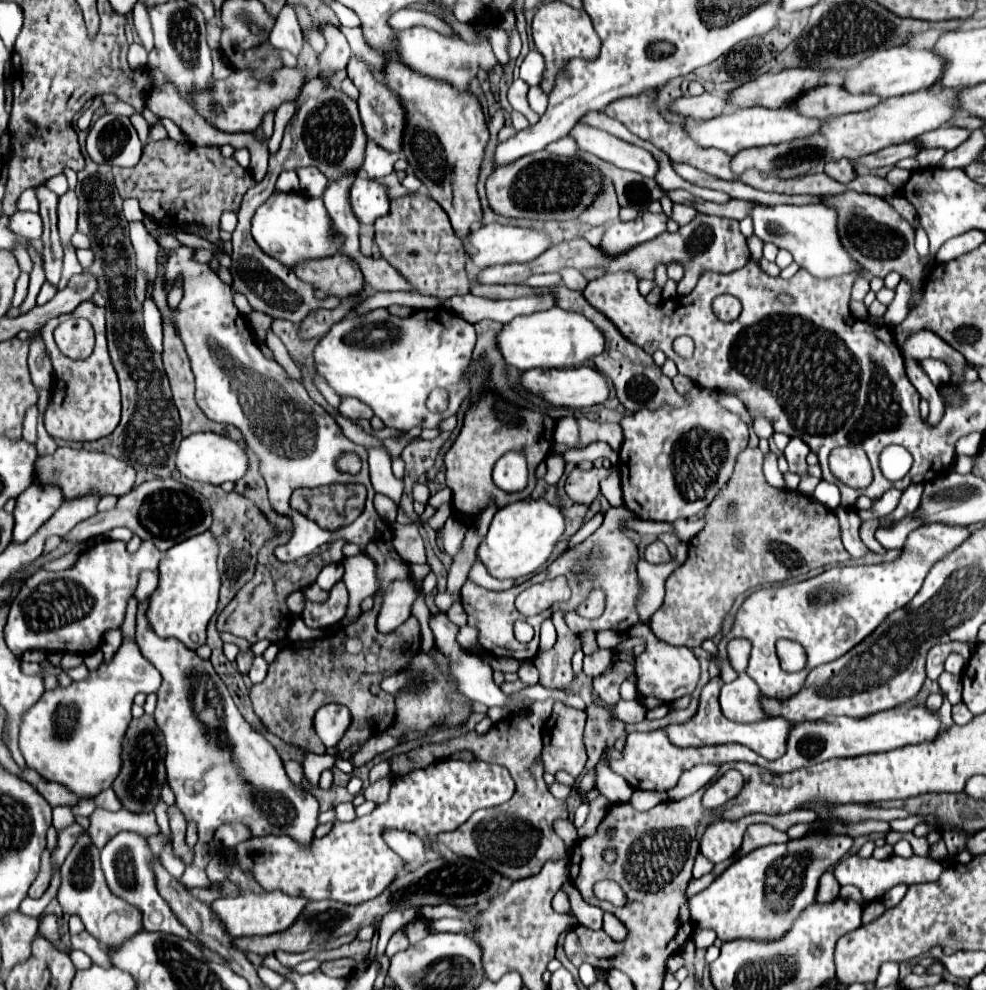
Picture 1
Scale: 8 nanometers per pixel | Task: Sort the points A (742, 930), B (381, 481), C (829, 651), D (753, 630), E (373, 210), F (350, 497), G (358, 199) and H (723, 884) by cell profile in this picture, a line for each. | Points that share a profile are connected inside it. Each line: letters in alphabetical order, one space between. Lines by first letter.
A H
B
C D
E G
F

